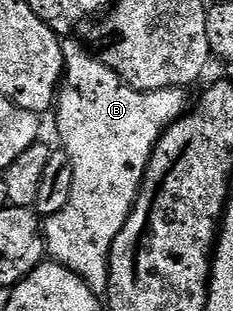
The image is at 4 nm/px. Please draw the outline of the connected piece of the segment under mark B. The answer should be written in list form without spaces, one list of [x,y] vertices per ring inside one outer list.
[[[76,41],[63,42],[64,75],[58,89],[58,100],[54,105],[56,125],[60,128],[59,144],[66,151],[66,155],[70,155],[73,186],[70,188],[70,199],[66,207],[43,218],[42,232],[47,256],[74,271],[100,295],[108,288],[108,256],[114,239],[118,231],[122,231],[132,210],[132,204],[140,194],[140,184],[144,181],[144,172],[156,141],[185,108],[185,90],[179,88],[142,91],[130,87],[113,69],[103,65],[99,57],[81,45]]]

